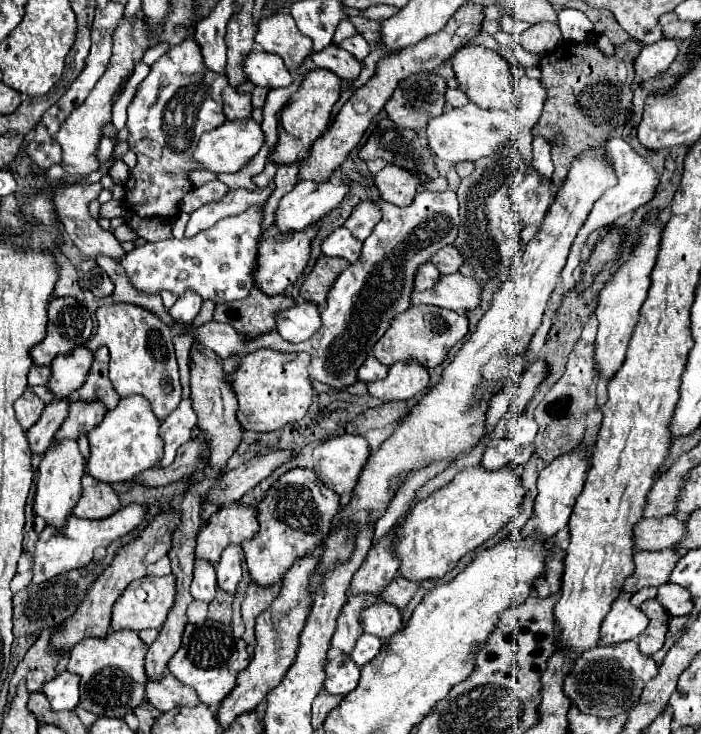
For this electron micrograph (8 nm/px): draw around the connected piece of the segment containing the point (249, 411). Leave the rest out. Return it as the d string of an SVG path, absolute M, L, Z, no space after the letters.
M258 349L242 357L236 371L230 373L238 397L238 421L248 431L276 431L288 423L300 421L316 395L308 375L308 353L282 353L276 349Z

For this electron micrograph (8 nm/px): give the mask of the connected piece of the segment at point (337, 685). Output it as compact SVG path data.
M338 655L326 665L324 689L328 693L348 695L358 685L358 679L360 679L360 669L356 667L356 663L346 655Z

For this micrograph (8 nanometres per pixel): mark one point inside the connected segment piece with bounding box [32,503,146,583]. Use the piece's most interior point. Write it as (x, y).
(56, 552)

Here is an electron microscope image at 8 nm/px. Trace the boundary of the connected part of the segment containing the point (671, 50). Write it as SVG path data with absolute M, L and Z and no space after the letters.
M660 39L658 43L644 45L634 61L636 75L642 81L648 81L664 73L670 67L670 63L676 59L676 55L678 55L678 41L674 39Z

